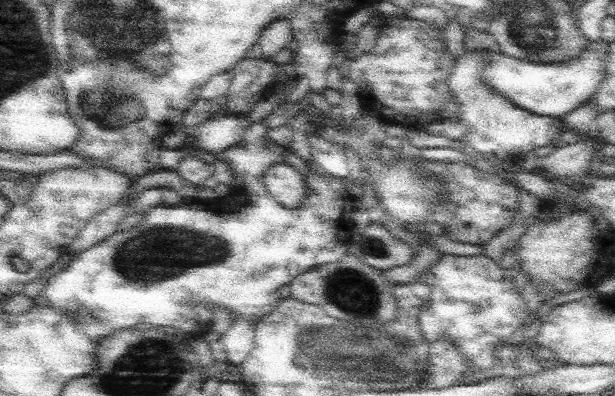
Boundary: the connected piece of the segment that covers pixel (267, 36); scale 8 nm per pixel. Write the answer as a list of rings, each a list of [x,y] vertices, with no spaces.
[[[289,16],[274,20],[261,33],[258,43],[261,45],[263,57],[272,59],[284,47],[293,46],[295,39]]]

